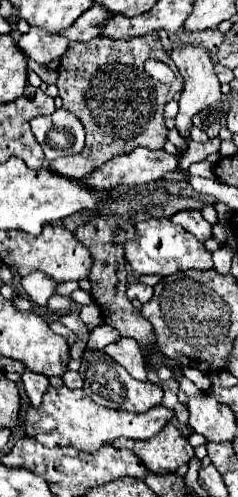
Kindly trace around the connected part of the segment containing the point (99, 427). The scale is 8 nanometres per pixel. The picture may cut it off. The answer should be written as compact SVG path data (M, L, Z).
M66 386L62 388L48 388L44 394L44 400L38 408L30 406L26 410L24 420L24 432L26 436L34 436L40 444L54 448L54 446L74 446L86 452L98 450L102 444L110 444L116 438L132 438L132 440L148 440L156 436L166 422L170 422L174 416L174 410L166 406L154 406L148 412L132 414L132 412L116 412L98 406L84 394L84 390L70 390Z

